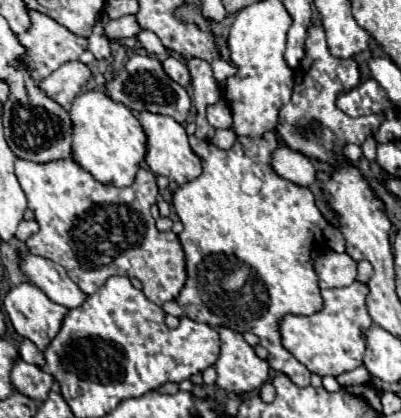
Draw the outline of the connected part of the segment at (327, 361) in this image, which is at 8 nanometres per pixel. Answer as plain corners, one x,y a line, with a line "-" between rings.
354,281
348,287
322,289
324,307
306,317
306,315
284,315
280,321
280,337
286,351
290,351
308,371
318,373
320,377
332,375
338,377
346,371
352,371
362,365
362,349
366,347
364,333
372,325
372,319
364,305
366,285

